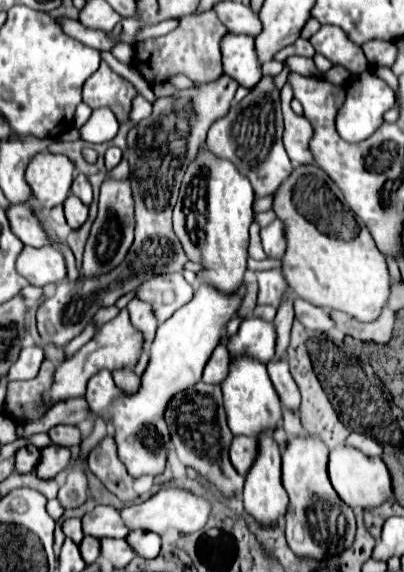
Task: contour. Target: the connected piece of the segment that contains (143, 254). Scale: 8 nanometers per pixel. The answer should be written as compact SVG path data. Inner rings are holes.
M222 75L216 81L196 83L190 89L178 89L170 97L158 97L152 103L152 115L128 131L128 179L132 187L136 219L134 243L126 259L110 273L98 279L80 277L76 283L62 281L56 285L54 295L40 305L36 315L38 333L44 343L52 343L56 347L68 345L76 335L82 333L100 307L114 305L122 295L132 293L144 279L148 279L148 275L182 271L182 265L188 259L172 229L172 209L176 205L186 167L196 159L198 149L206 141L210 125L228 113L236 89L238 83L228 75ZM182 133L188 133L188 137Z

